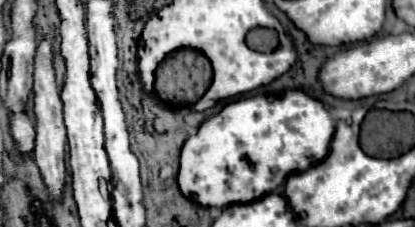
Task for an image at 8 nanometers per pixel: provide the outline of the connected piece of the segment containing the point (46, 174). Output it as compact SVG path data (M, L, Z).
M43 38L37 46L35 56L35 72L33 72L33 102L35 102L35 162L41 168L43 180L53 194L59 198L65 186L65 162L63 162L63 148L67 142L67 130L63 124L63 102L55 84L55 70L53 70L53 50L51 38Z

